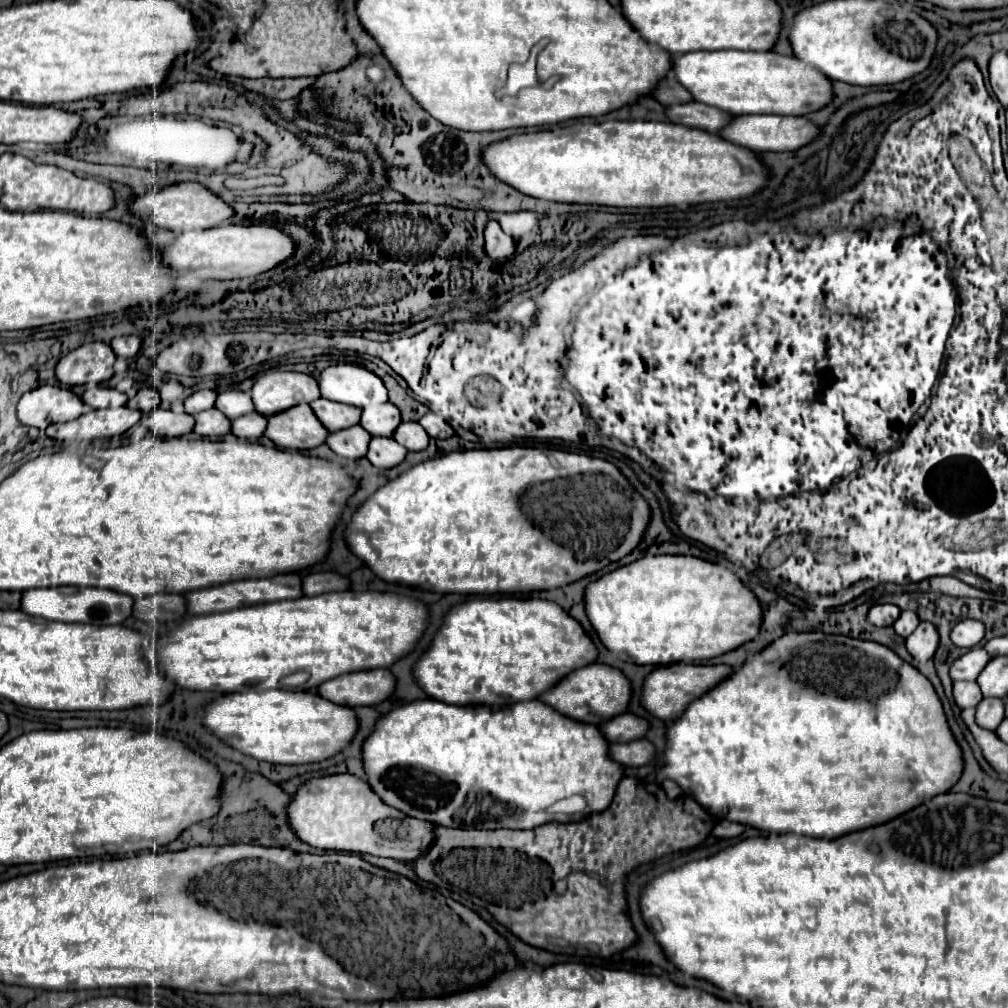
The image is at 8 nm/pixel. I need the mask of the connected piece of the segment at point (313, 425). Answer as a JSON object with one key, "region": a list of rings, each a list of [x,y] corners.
{"region":[[[307,404],[289,408],[267,418],[265,436],[285,450],[311,450],[323,444],[327,430]]]}

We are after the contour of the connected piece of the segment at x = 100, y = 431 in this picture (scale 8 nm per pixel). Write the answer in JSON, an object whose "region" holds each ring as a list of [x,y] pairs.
{"region":[[[105,408],[91,410],[69,422],[57,422],[47,426],[47,436],[55,440],[93,440],[93,438],[111,438],[123,434],[141,418],[139,410],[123,408]]]}

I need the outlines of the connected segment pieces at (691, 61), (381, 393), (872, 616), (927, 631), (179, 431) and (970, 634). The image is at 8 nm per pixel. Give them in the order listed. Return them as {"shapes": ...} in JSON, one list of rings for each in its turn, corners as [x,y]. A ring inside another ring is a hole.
{"shapes":[[[[717,50],[717,52],[687,52],[671,62],[671,72],[683,88],[687,88],[693,100],[731,112],[741,114],[781,114],[781,116],[803,116],[823,108],[831,100],[831,82],[817,68],[795,60],[795,56],[781,56],[775,52],[741,52],[741,50]]],[[[333,364],[319,378],[321,396],[357,408],[387,402],[387,388],[373,372],[355,364]]],[[[879,604],[869,610],[867,620],[873,626],[891,626],[899,618],[899,614],[901,614],[901,610],[895,604]]],[[[921,622],[915,632],[905,640],[907,652],[917,660],[917,662],[927,662],[933,658],[935,648],[939,644],[939,634],[931,622]]],[[[155,408],[153,412],[147,414],[147,428],[151,430],[153,436],[159,438],[173,438],[173,436],[183,436],[193,430],[193,416],[191,414],[175,414],[163,408]]],[[[965,618],[965,620],[961,620],[961,622],[957,622],[953,626],[953,630],[951,630],[951,642],[955,646],[959,646],[959,648],[973,648],[975,644],[981,642],[983,634],[985,634],[985,628],[983,628],[981,622]]]]}

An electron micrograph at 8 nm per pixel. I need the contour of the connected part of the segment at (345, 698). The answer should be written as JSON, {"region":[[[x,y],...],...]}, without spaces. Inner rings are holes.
{"region":[[[385,668],[341,674],[337,678],[325,680],[317,688],[321,698],[349,708],[379,704],[385,698],[389,698],[393,690],[395,678]]]}

